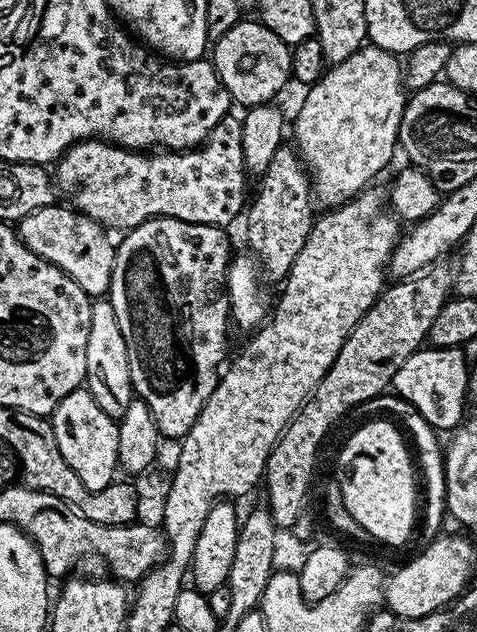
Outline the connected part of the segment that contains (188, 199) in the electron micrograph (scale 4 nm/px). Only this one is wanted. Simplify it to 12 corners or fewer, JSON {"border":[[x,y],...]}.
{"border":[[242,126],[190,151],[80,141],[58,196],[111,231],[244,212]]}

